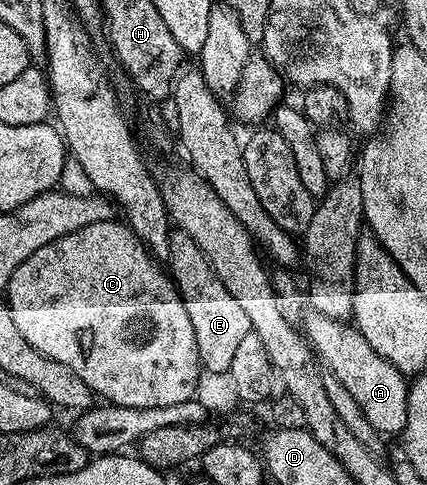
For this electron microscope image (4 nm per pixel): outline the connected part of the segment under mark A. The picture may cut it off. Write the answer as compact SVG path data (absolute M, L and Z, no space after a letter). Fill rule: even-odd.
M307 312L306 329L304 336L310 343L319 362L331 373L344 383L352 396L356 398L356 404L364 410L364 415L372 427L383 435L401 434L408 419L408 392L407 378L388 359L384 359L368 347L368 339L360 335L353 324L346 321L337 321L323 313Z

